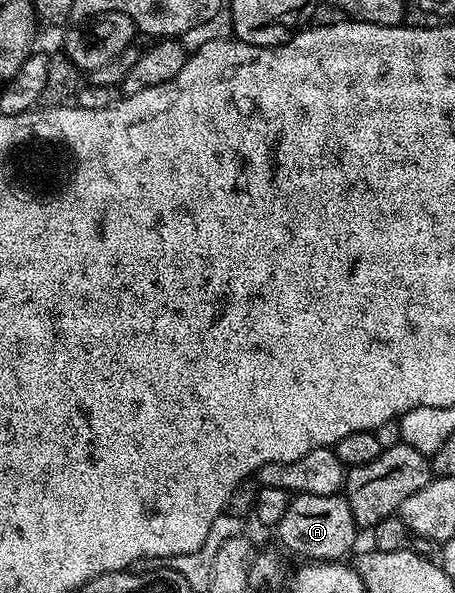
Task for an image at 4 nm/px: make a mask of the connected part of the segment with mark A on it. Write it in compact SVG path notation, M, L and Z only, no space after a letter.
M343 494L296 495L291 501L289 510L285 510L285 518L281 518L277 529L279 540L284 544L282 547L288 553L291 551L303 556L299 558L307 562L320 560L339 562L347 558L351 547L355 544L355 532L357 533L357 525L353 518L353 510L349 510L349 502Z

